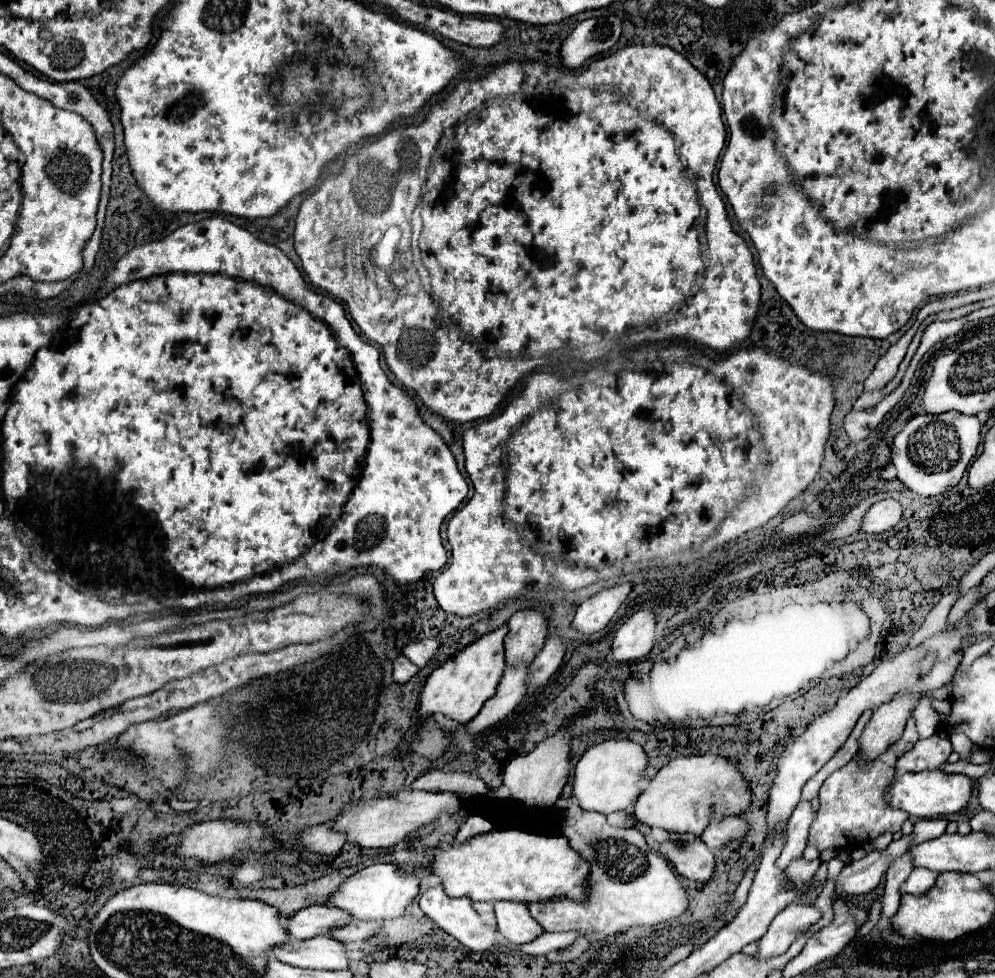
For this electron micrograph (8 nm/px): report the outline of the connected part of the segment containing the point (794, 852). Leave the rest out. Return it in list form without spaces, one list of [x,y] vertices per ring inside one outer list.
[[[800,801],[794,809],[794,813],[790,815],[788,819],[788,825],[786,825],[786,835],[784,835],[784,849],[782,849],[782,855],[778,857],[776,865],[780,869],[786,869],[788,863],[792,859],[798,859],[804,849],[806,849],[806,839],[808,839],[808,831],[810,831],[810,825],[814,821],[814,813],[812,813],[812,807],[810,803],[806,801]]]

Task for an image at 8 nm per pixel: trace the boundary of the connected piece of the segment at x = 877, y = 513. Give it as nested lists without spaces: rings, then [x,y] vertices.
[[[884,499],[872,505],[864,517],[862,531],[866,533],[884,533],[892,529],[902,519],[904,507],[896,499]]]

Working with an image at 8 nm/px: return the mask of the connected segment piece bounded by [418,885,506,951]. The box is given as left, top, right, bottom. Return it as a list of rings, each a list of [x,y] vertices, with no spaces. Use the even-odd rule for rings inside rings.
[[[438,885],[438,887],[432,887],[428,889],[426,893],[422,893],[418,897],[418,903],[422,907],[422,911],[440,927],[444,929],[446,933],[450,933],[456,941],[460,941],[462,945],[466,945],[468,949],[472,951],[488,951],[488,949],[494,949],[498,945],[504,945],[506,939],[498,933],[498,927],[496,925],[488,925],[480,919],[480,915],[474,911],[472,907],[472,901],[468,897],[460,897],[460,899],[452,899],[444,893],[444,887]]]

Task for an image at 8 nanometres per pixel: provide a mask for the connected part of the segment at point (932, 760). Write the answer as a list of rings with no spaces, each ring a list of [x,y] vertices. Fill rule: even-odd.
[[[936,731],[928,739],[920,739],[912,751],[906,751],[898,757],[896,767],[900,773],[906,771],[924,771],[924,769],[938,769],[946,763],[948,755],[952,753],[952,745],[942,731]]]

